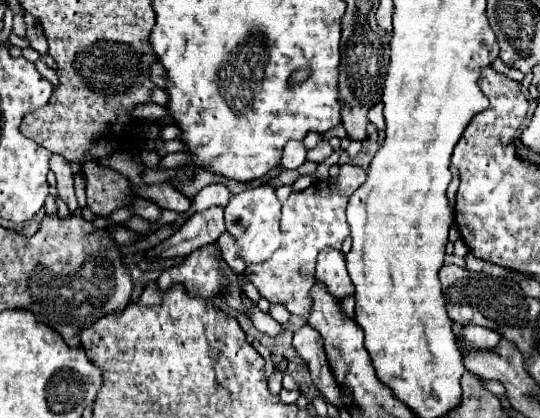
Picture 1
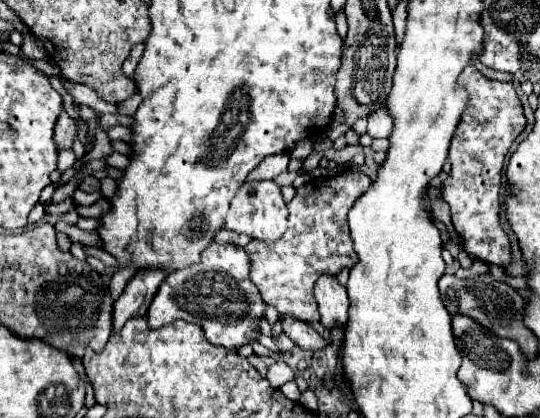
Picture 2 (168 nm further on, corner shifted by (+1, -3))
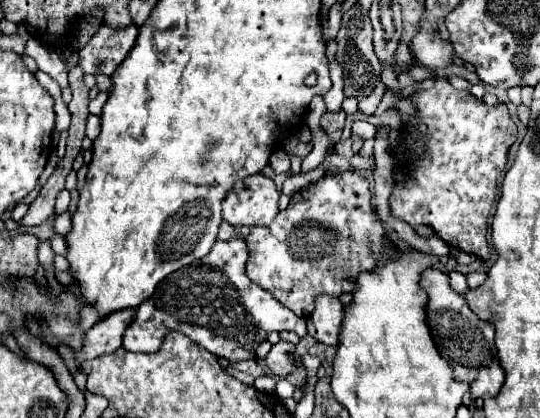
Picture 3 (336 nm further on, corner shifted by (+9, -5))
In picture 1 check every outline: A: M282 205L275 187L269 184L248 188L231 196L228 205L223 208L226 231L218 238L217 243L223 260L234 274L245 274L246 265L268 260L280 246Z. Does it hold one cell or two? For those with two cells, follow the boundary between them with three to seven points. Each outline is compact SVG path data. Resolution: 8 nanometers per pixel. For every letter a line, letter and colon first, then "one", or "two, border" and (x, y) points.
A: two, border (226, 231), (235, 239), (235, 243), (238, 246), (238, 254), (246, 264)

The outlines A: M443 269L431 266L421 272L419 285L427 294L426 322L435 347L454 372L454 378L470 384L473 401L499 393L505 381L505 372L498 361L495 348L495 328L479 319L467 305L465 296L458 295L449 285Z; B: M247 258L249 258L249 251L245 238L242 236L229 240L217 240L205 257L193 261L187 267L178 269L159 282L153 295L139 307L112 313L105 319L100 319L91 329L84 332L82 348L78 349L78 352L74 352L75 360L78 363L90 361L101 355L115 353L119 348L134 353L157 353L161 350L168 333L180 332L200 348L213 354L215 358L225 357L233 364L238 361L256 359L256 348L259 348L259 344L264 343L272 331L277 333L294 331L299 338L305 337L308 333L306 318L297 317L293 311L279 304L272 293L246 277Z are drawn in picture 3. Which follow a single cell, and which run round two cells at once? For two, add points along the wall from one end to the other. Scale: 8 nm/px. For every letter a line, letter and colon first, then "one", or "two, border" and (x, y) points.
A: one
B: two, border (135, 308), (133, 318), (122, 335), (122, 347)

